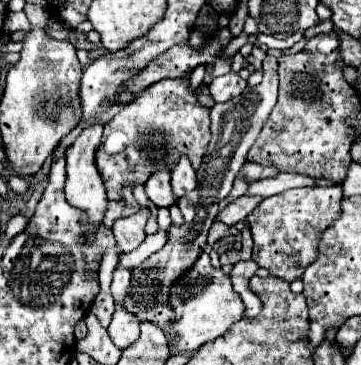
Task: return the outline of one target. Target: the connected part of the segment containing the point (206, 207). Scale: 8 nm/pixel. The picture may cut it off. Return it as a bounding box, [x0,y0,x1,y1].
[122,56,278,340]

